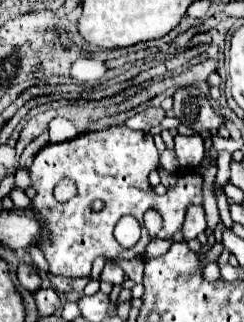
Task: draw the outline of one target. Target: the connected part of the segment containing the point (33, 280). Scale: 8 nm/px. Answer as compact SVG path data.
M21 264L19 270L17 270L17 280L19 284L29 290L29 292L35 292L39 286L41 286L41 278L37 274L37 268L35 266L29 266L29 264Z

